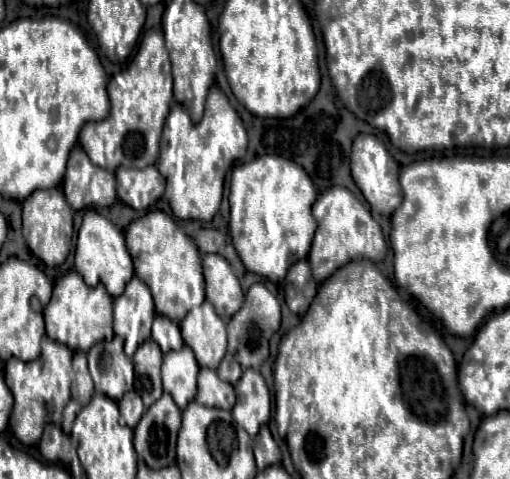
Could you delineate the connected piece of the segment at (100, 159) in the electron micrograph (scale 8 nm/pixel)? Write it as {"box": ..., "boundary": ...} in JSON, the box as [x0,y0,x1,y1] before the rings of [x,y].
{"box":[79,29,173,171],"boundary":[[[161,29],[145,31],[131,65],[111,77],[107,91],[111,99],[111,113],[103,121],[89,121],[83,125],[79,133],[81,147],[95,165],[107,171],[115,171],[119,165],[131,165],[133,169],[153,165],[159,155],[157,135],[161,137],[169,103],[173,99],[171,63]]]}

